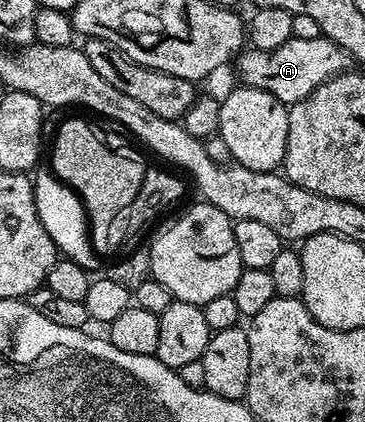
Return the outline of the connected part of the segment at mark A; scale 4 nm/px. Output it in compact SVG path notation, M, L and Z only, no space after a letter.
M322 37L313 41L291 38L280 48L269 52L244 50L238 56L238 63L238 82L242 86L265 89L265 93L273 93L273 97L290 105L309 97L309 93L313 93L313 89L317 89L327 79L332 79L335 75L348 70L349 56L333 41Z

